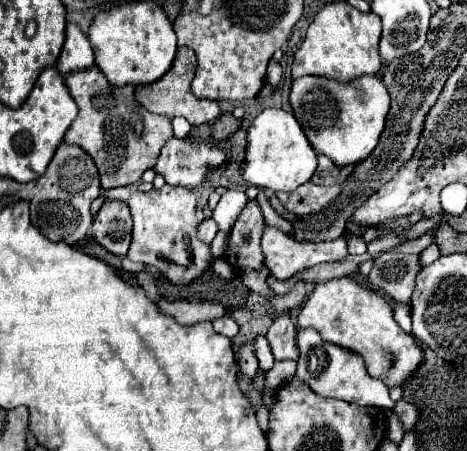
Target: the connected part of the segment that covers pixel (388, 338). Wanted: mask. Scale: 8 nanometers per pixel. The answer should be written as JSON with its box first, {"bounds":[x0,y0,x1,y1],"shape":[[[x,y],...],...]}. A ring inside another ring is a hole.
{"bounds":[297,276,423,386],"shape":[[[347,276],[315,286],[297,316],[297,330],[303,328],[315,328],[323,340],[357,352],[365,360],[369,376],[379,378],[387,386],[401,384],[423,358],[413,336],[405,334],[393,320],[393,308],[389,302],[381,294],[357,286]]]}

